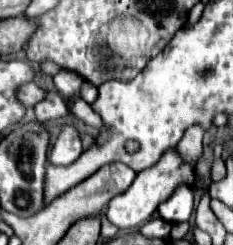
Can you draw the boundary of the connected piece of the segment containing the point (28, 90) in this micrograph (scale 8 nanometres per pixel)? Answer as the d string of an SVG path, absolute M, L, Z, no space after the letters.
M24 84L18 90L18 98L26 106L36 106L40 100L46 98L46 92L40 86L36 86L36 84Z

